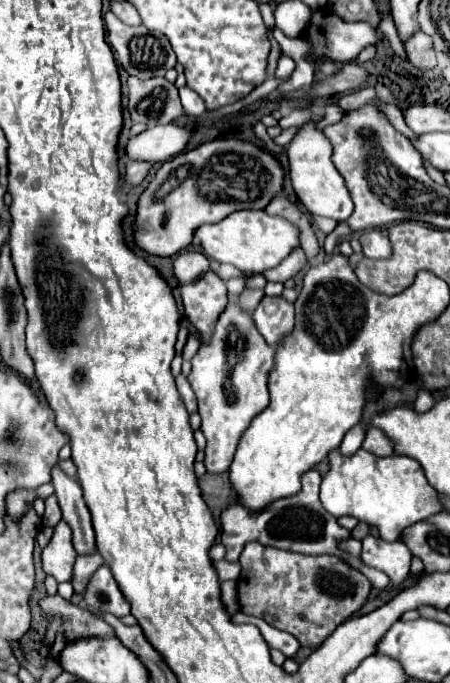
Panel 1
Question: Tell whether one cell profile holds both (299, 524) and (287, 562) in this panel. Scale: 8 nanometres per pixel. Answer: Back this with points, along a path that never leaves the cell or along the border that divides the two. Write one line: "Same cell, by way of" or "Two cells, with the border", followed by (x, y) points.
Two cells, with the border (239, 562), (242, 551), (251, 542), (258, 542), (263, 546), (275, 547), (304, 555), (334, 554), (345, 560)

